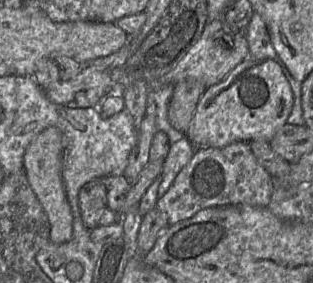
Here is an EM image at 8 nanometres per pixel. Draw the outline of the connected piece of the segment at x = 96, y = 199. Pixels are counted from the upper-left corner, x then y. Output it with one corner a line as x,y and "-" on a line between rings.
102,178
85,184
79,191
79,208
84,225
92,230
107,208
107,188

